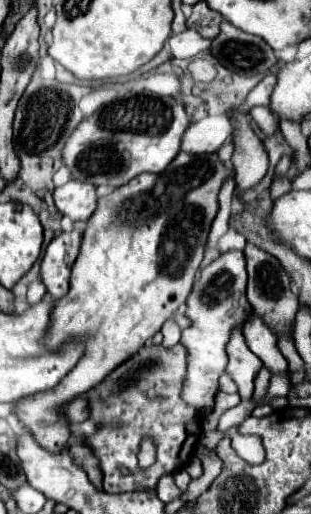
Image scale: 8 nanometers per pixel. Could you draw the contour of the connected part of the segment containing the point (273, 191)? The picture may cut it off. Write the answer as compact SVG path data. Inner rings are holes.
M288 177L276 179L276 181L272 183L272 187L270 187L270 197L276 201L276 199L280 199L282 195L286 195L290 189L292 189L292 187L290 187L290 179L288 179Z

